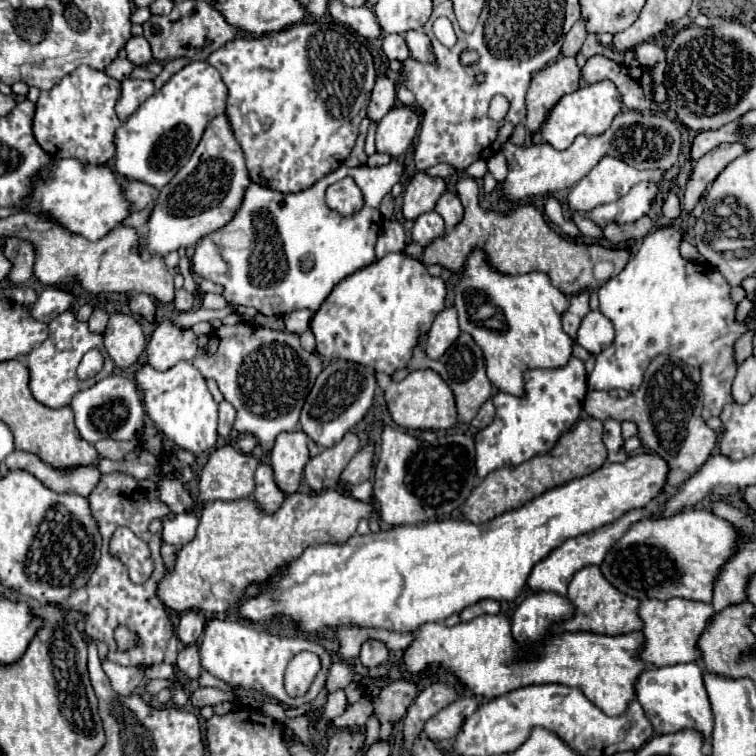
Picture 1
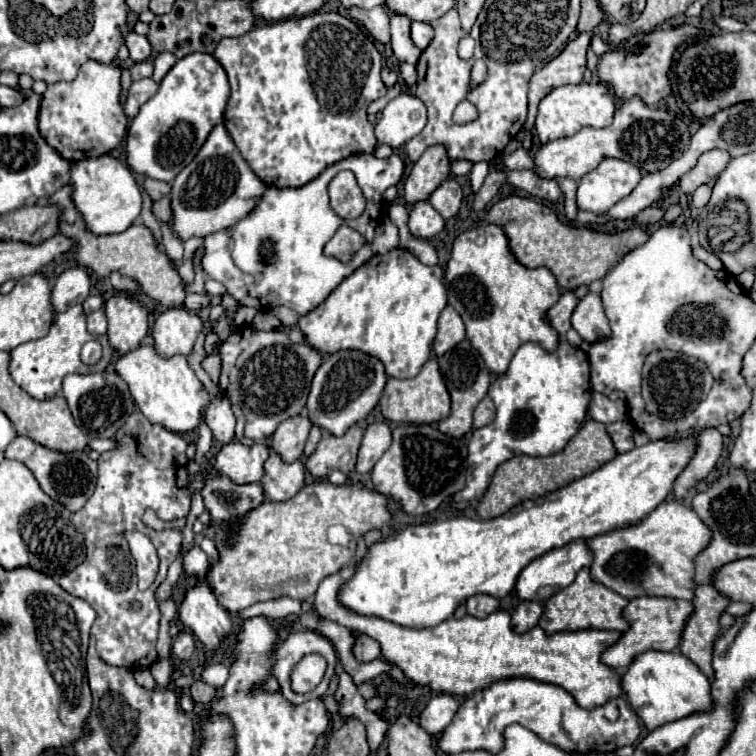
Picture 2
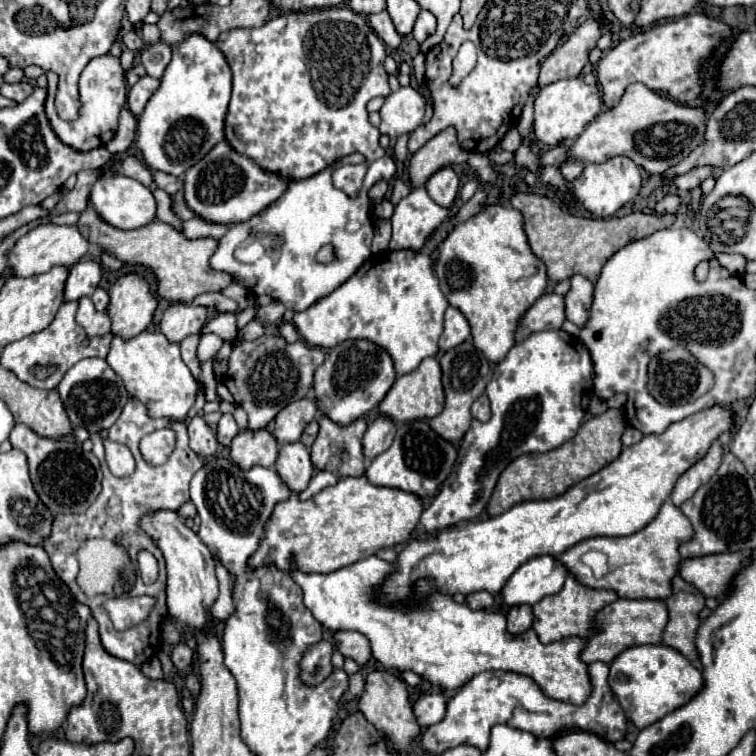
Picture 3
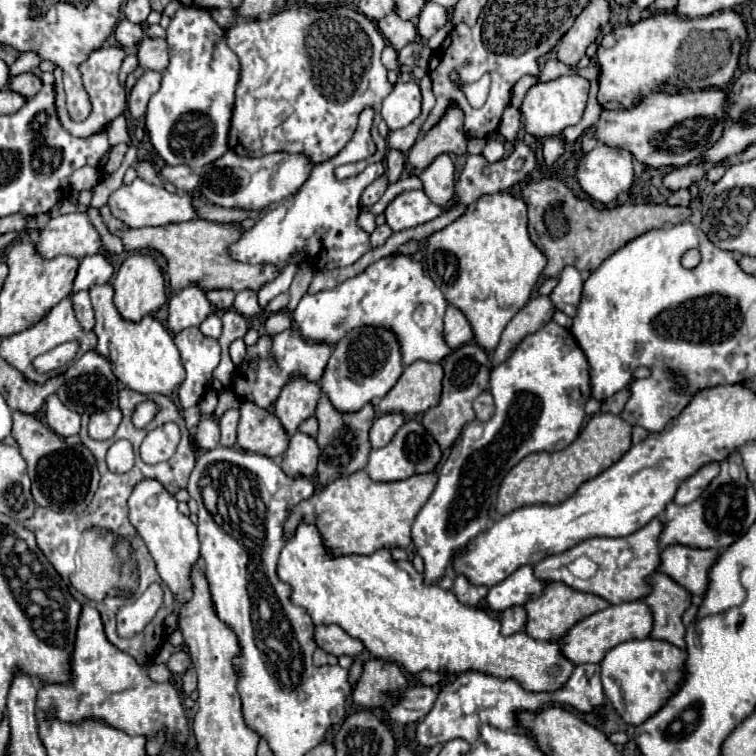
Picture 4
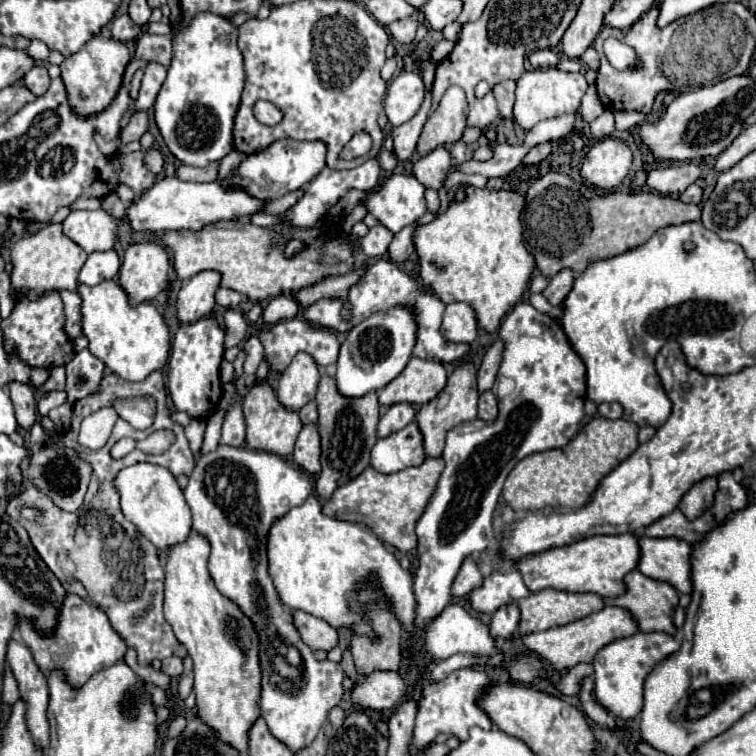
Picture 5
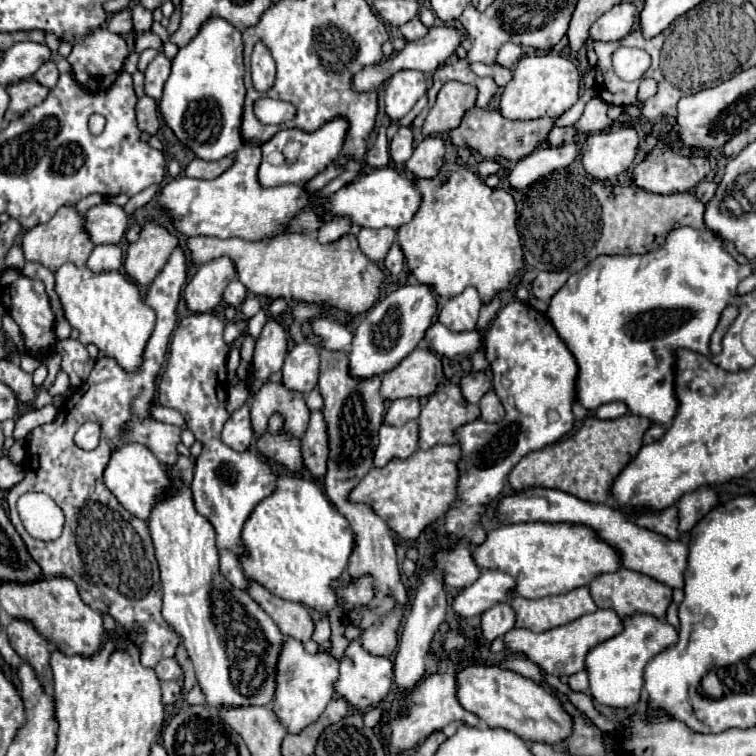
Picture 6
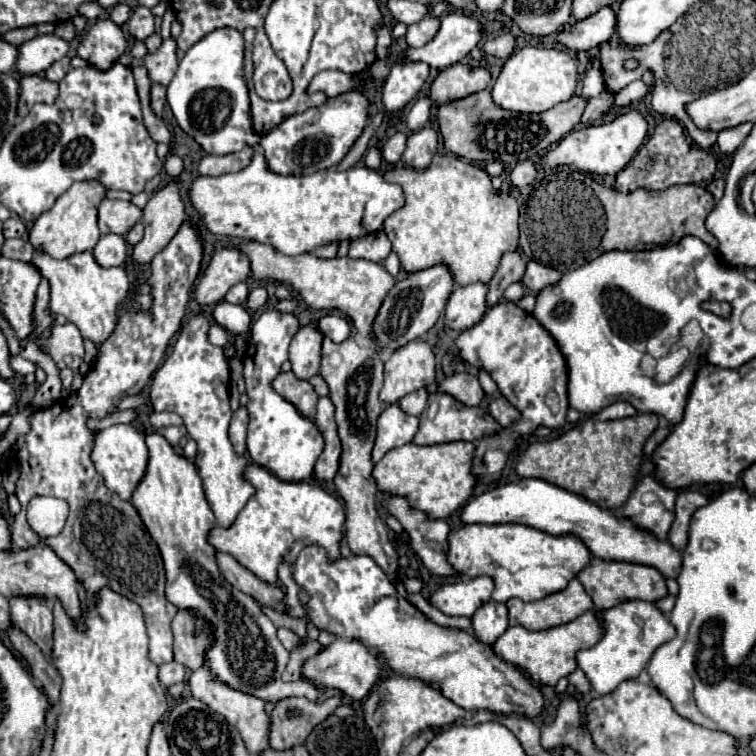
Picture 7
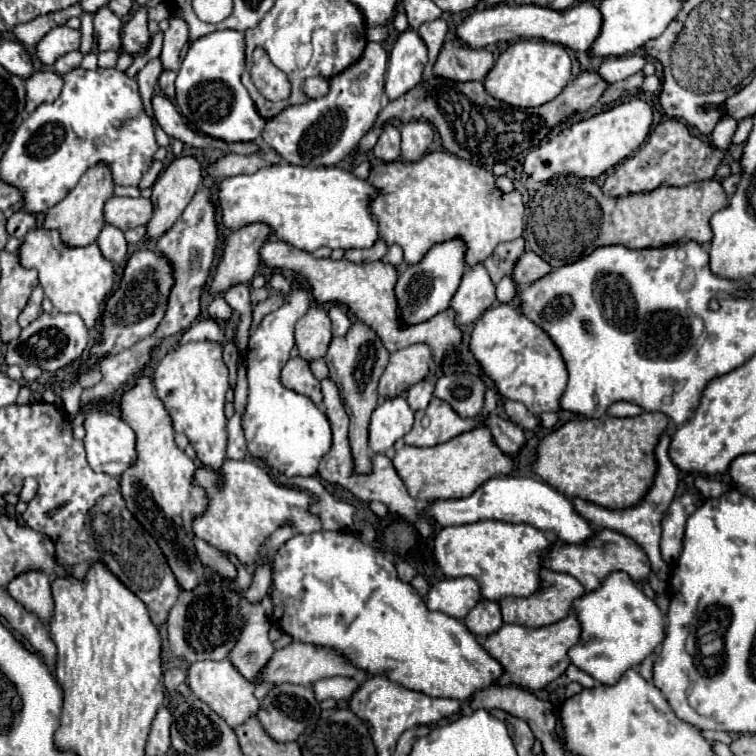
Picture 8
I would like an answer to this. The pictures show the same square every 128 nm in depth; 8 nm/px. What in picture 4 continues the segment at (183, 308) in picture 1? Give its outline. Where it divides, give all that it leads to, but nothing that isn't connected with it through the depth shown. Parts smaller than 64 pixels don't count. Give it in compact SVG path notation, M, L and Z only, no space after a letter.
M208 290L206 298L218 310L230 310L232 302L234 302L234 292L232 290Z

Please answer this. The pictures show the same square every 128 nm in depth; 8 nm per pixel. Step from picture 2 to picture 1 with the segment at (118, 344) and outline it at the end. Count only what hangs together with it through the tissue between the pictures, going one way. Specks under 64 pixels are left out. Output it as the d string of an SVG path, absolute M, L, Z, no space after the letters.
M126 314L110 316L108 328L104 332L104 346L114 366L128 370L140 358L146 348L146 338L140 324Z

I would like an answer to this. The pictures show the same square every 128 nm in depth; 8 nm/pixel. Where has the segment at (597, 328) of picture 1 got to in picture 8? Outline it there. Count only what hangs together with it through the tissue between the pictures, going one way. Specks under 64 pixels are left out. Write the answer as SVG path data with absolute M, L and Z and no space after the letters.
M526 250L520 256L520 260L516 262L516 268L514 268L512 278L514 278L514 282L520 288L524 288L524 286L530 286L532 282L540 280L542 276L546 276L550 272L552 272L552 268L540 256L536 256L532 250Z

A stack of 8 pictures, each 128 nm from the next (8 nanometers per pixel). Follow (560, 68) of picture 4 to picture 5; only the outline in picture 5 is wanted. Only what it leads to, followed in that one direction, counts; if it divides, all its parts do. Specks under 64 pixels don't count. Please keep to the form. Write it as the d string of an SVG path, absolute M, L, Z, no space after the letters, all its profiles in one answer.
M536 50L528 58L532 66L556 66L556 54L552 50Z

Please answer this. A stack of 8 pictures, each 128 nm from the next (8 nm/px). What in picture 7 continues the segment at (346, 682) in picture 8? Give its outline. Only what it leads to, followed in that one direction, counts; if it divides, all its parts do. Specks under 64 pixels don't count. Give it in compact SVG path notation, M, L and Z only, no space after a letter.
M160 434L146 436L146 444L150 450L148 470L132 496L132 504L140 512L146 530L162 554L168 602L178 610L194 612L214 628L214 640L204 652L204 664L210 668L210 674L238 692L252 694L272 704L290 696L306 696L312 702L324 702L328 696L340 696L336 690L318 688L304 680L282 682L276 678L276 660L260 664L260 654L288 650L278 640L276 626L262 608L248 594L228 584L220 574L216 550L208 542L208 534L214 528L216 518L204 500L204 490L194 462L178 456Z

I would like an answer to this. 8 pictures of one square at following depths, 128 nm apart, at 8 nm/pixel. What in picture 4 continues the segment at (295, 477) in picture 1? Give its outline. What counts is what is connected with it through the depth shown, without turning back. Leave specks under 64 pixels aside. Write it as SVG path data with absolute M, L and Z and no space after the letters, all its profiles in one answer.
M292 380L292 384L284 386L280 400L274 404L274 414L278 416L280 424L284 426L286 434L292 436L298 432L298 426L314 416L322 392L318 384L308 384L308 380Z

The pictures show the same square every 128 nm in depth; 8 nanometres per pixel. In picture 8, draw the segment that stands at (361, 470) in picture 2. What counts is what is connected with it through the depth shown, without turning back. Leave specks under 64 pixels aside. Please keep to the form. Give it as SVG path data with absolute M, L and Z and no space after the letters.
M422 380L418 384L414 384L408 392L406 392L406 402L410 404L410 408L416 410L424 410L428 406L428 402L432 400L432 392L434 392L434 384L428 380Z

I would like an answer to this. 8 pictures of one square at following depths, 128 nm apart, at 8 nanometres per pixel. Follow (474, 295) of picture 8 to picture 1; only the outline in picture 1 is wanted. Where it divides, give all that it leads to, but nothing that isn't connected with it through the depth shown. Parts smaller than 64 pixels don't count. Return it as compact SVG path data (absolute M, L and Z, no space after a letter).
M454 308L442 310L432 322L432 328L428 332L428 340L424 346L426 356L432 360L438 360L458 336L460 336L460 328L458 328L456 310Z

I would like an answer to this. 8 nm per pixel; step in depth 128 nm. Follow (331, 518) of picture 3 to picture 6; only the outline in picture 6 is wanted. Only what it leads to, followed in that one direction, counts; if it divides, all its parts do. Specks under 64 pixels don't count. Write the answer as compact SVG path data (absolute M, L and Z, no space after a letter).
M456 444L436 446L418 450L408 460L392 460L384 468L372 468L350 492L348 500L370 506L396 536L414 542L424 528L444 514L444 508L452 504L452 496L456 496L456 456L460 456Z

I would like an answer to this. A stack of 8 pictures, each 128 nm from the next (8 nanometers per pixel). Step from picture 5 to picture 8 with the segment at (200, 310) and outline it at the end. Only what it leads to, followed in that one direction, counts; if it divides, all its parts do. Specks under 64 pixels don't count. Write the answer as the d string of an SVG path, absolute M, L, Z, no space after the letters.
M250 224L248 228L232 232L210 282L210 292L222 294L230 286L250 282L260 266L260 244L264 244L268 236L270 232L264 228L264 224Z

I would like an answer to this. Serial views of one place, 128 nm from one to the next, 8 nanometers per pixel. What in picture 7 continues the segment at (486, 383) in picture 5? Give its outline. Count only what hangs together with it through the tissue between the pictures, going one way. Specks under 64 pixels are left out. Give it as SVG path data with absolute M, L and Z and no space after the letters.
M466 372L446 378L438 386L438 392L446 392L466 406L478 406L484 398L484 390L482 390L478 378L472 374L466 374Z

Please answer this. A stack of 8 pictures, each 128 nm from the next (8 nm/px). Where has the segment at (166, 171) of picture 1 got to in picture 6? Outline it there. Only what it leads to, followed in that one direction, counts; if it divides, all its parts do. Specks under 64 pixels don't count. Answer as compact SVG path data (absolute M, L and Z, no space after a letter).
M208 18L198 34L174 56L158 110L176 138L200 160L214 162L242 146L240 112L246 92L242 78L242 32L224 18Z

